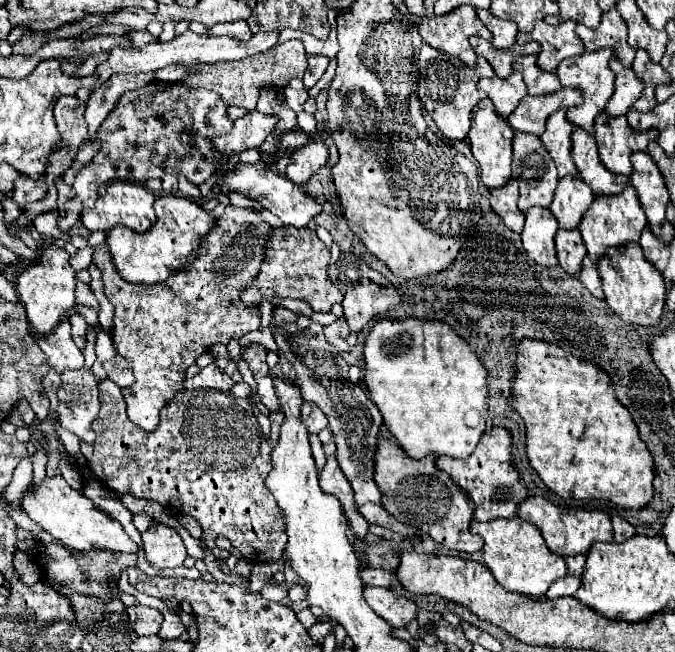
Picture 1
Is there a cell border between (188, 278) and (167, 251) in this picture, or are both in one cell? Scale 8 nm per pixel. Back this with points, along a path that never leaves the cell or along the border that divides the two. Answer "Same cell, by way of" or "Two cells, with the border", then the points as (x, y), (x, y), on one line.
Two cells, with the border (143, 285), (154, 286), (156, 283), (164, 282), (173, 272), (187, 268), (189, 264), (192, 264), (194, 255), (200, 250), (200, 243), (206, 236)

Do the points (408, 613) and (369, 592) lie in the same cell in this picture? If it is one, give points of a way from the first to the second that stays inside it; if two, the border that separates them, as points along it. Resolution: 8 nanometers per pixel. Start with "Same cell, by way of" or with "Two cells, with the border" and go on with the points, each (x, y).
Same cell, by way of (386, 613)

